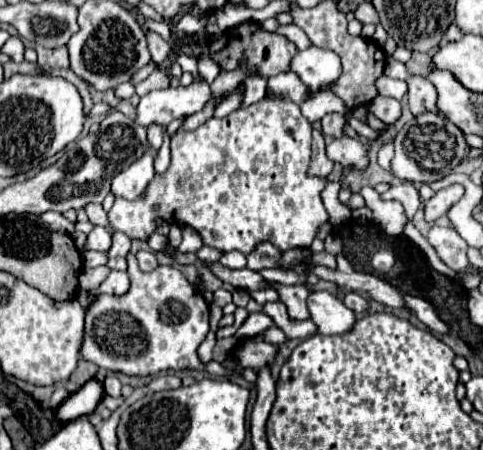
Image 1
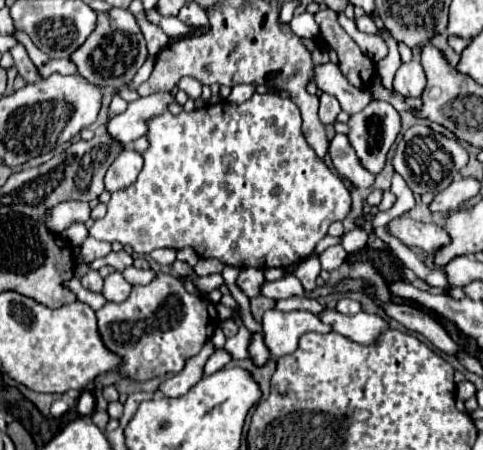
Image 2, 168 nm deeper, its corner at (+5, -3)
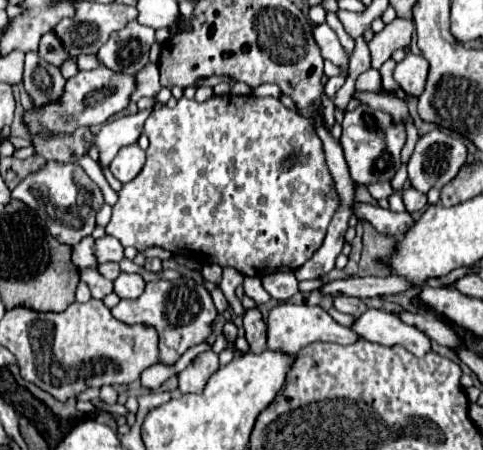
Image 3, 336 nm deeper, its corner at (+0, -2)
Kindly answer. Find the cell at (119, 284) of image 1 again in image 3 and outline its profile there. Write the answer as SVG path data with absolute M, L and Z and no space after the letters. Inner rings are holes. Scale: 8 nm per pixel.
M121 273L115 281L115 293L125 299L137 299L143 293L145 285L147 283L139 273Z

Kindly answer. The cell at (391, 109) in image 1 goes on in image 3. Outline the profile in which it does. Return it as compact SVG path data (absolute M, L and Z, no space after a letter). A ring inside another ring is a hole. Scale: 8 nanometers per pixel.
M361 105L355 111L347 111L341 127L343 133L339 141L343 145L353 181L359 185L373 185L375 181L391 181L401 167L401 149L407 137L405 127L395 125L389 113L375 111L367 105Z

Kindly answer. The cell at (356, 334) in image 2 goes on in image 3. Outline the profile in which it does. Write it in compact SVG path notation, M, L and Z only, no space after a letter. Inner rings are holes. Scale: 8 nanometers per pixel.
M367 309L353 325L353 331L363 339L379 345L403 345L417 357L431 351L431 339L413 325L403 323L397 315L383 309Z

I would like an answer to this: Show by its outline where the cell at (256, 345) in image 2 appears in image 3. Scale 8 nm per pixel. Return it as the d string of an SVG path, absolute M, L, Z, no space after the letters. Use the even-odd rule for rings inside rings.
M257 307L245 311L243 329L245 329L245 337L247 337L253 353L261 353L263 349L267 349L267 331L265 331L267 327L265 327Z

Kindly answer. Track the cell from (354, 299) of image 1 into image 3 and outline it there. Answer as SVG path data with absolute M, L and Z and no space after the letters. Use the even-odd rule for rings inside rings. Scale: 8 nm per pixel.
M347 295L335 297L333 307L335 307L337 311L341 311L341 313L349 313L349 315L355 315L355 317L359 317L359 315L363 315L363 313L367 311L367 307L365 307L365 303L363 303L361 299L357 299L357 297L347 297Z

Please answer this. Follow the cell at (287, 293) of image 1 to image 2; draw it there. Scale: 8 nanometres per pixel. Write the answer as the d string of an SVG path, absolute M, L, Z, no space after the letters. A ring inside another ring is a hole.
M310 256L308 260L302 260L302 262L300 262L300 266L298 266L298 270L296 270L294 274L296 274L296 278L302 282L304 290L310 292L310 290L316 290L316 278L318 278L320 270L322 270L322 268L320 268L318 256Z

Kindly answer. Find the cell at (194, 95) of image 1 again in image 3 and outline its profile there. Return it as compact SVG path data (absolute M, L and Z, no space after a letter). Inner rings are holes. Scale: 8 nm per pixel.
M145 109L135 115L117 117L115 121L109 121L101 127L101 131L93 137L93 145L99 151L99 165L101 167L107 167L121 147L131 145L139 139L139 135L143 131L143 123L151 111L153 109Z

